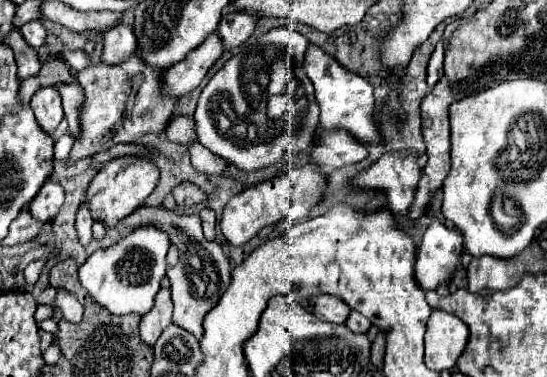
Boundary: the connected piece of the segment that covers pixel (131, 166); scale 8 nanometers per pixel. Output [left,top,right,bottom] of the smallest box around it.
[84,156,160,228]

